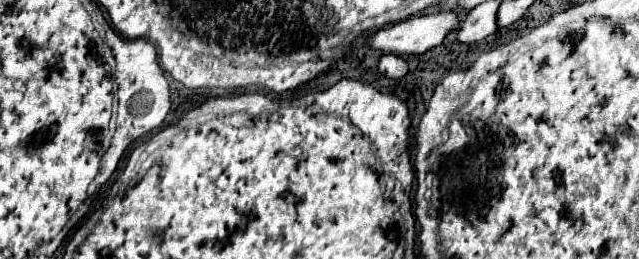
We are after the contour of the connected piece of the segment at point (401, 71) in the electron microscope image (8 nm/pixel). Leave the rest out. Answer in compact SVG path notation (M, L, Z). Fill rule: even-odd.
M384 54L380 58L380 64L378 64L378 70L382 76L386 78L392 78L392 80L400 80L406 72L408 72L408 64L396 56L396 54Z

